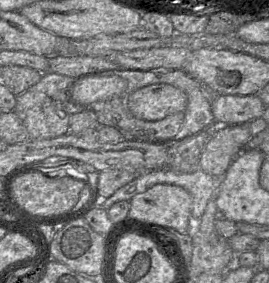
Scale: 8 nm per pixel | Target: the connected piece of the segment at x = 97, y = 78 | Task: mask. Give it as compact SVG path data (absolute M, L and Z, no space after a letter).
M94 75L76 78L69 87L70 99L77 105L119 96L126 90L127 81L117 75Z

